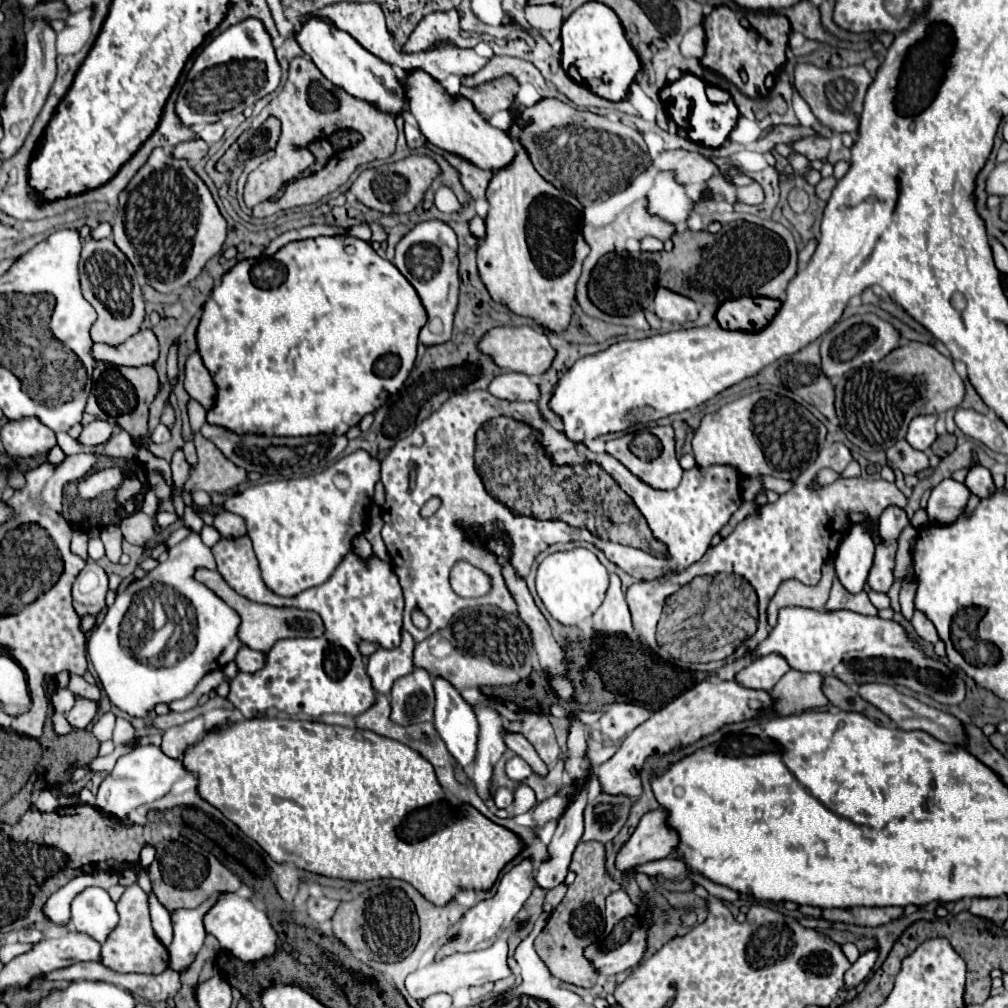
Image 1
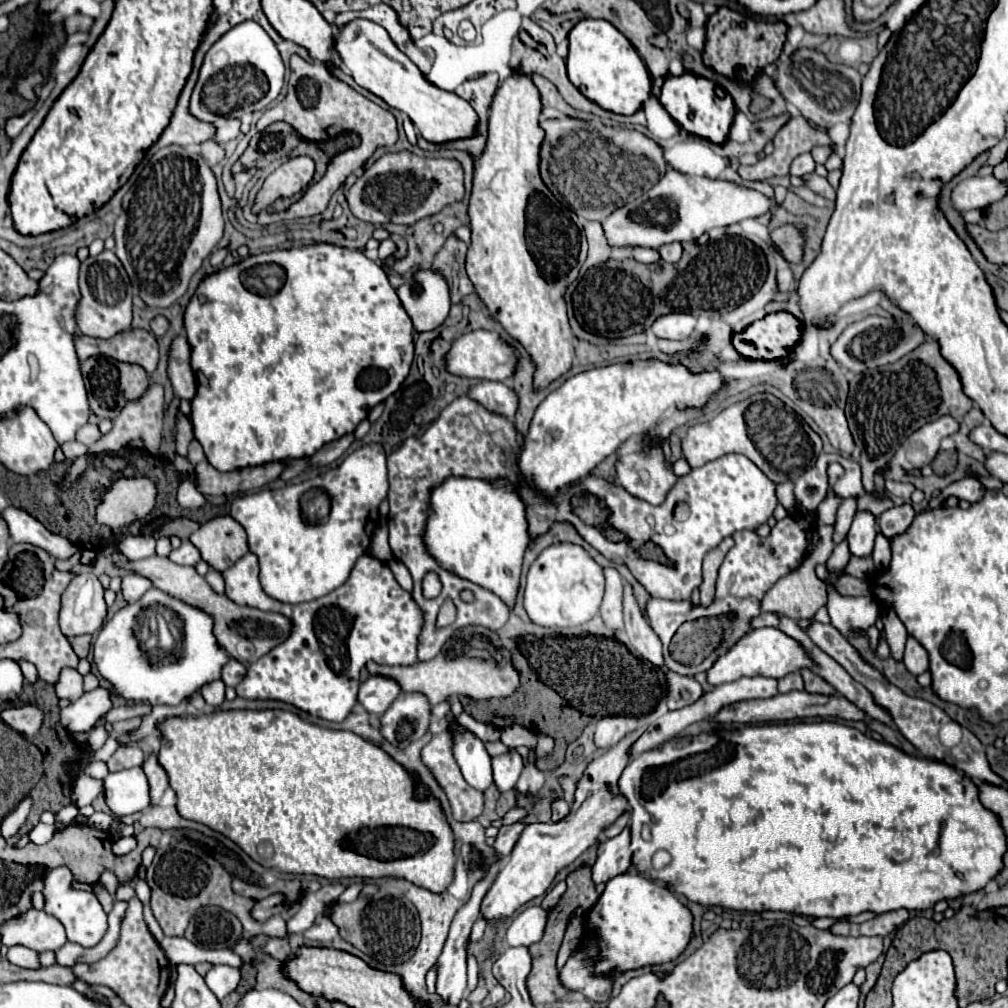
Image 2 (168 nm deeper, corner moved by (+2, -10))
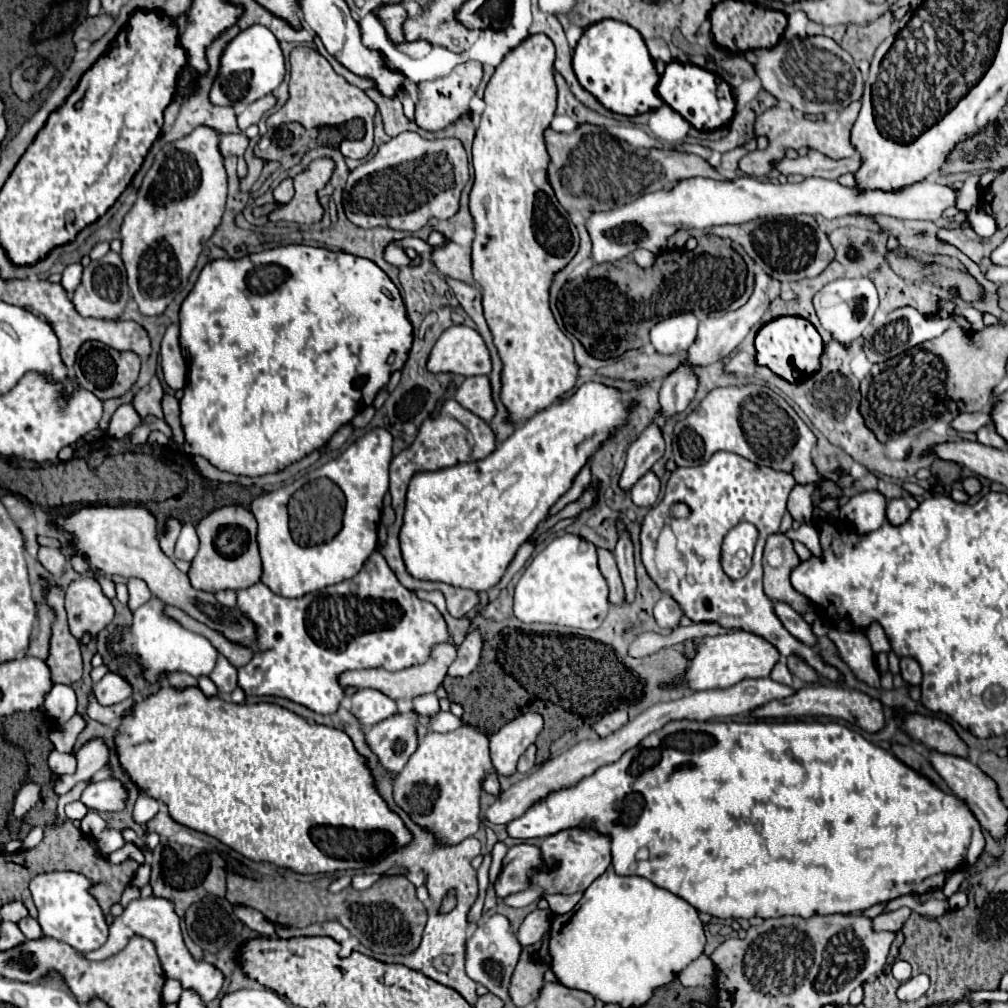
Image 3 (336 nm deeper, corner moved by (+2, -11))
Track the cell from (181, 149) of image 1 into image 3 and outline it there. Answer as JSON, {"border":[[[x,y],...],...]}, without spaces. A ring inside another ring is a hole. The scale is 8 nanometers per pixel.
{"border":[[[224,133],[220,137],[220,153],[224,157],[230,157],[230,155],[242,157],[248,143],[250,143],[250,139],[246,135],[242,135],[242,133]]]}

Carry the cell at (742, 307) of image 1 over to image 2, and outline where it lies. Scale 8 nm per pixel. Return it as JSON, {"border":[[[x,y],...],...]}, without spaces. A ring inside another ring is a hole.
{"border":[[[790,312],[766,314],[742,332],[734,332],[732,344],[744,358],[778,360],[784,358],[802,338],[802,322]]]}

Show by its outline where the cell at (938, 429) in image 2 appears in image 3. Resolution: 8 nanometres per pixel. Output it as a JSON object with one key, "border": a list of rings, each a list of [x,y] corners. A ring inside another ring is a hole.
{"border":[[[984,411],[984,413],[962,413],[962,415],[958,415],[952,421],[952,427],[956,431],[972,431],[972,433],[976,433],[984,425],[992,425],[990,411]]]}

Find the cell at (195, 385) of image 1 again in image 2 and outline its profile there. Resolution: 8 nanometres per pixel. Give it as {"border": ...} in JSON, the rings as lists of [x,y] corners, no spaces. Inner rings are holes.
{"border":[[[184,334],[176,336],[170,348],[170,364],[168,364],[168,376],[174,386],[174,394],[184,400],[192,400],[196,392],[196,380],[190,366],[190,344]]]}

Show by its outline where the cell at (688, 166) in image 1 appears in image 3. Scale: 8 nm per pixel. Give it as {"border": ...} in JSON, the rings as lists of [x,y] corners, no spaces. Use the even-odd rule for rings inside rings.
{"border":[[[780,101],[778,105],[766,109],[754,121],[754,133],[768,137],[768,149],[754,151],[754,153],[748,153],[746,157],[742,157],[740,159],[740,171],[744,171],[746,175],[752,175],[752,177],[768,175],[772,171],[772,161],[784,157],[784,151],[788,147],[792,147],[792,149],[810,147],[810,149],[816,149],[816,151],[824,153],[830,159],[858,157],[858,151],[850,143],[850,129],[852,129],[852,125],[854,125],[854,121],[858,117],[858,111],[860,111],[860,101],[854,101],[854,103],[850,103],[850,107],[846,107],[840,113],[840,117],[834,123],[828,123],[828,121],[810,121],[802,113],[798,113],[796,109],[792,109],[790,105],[786,105],[784,101]]]}

